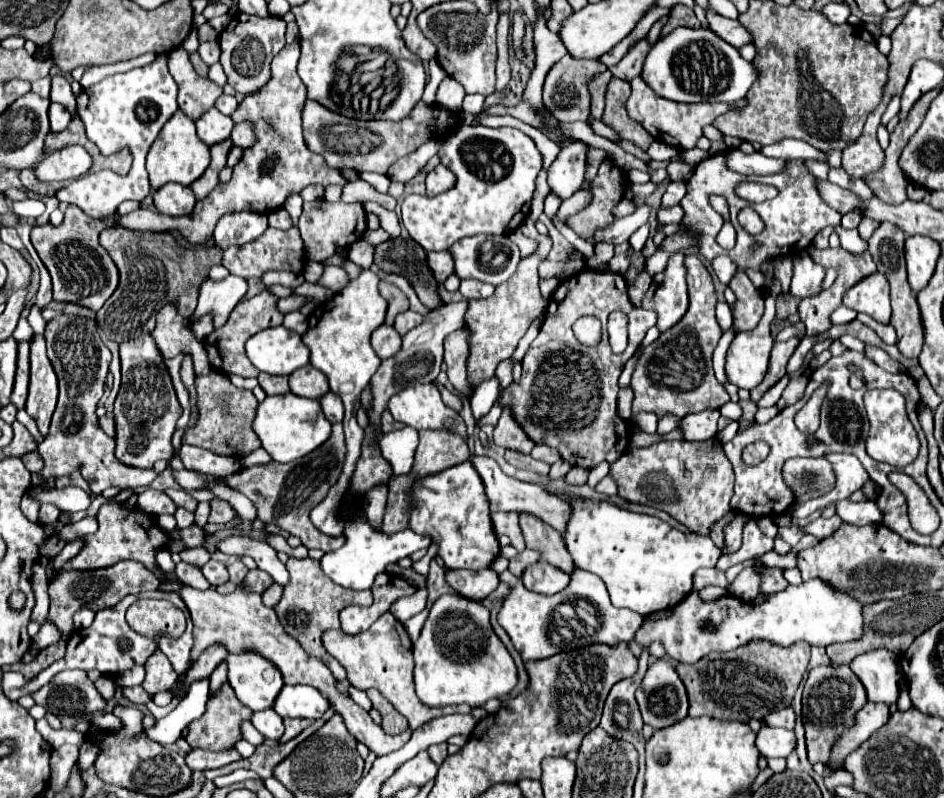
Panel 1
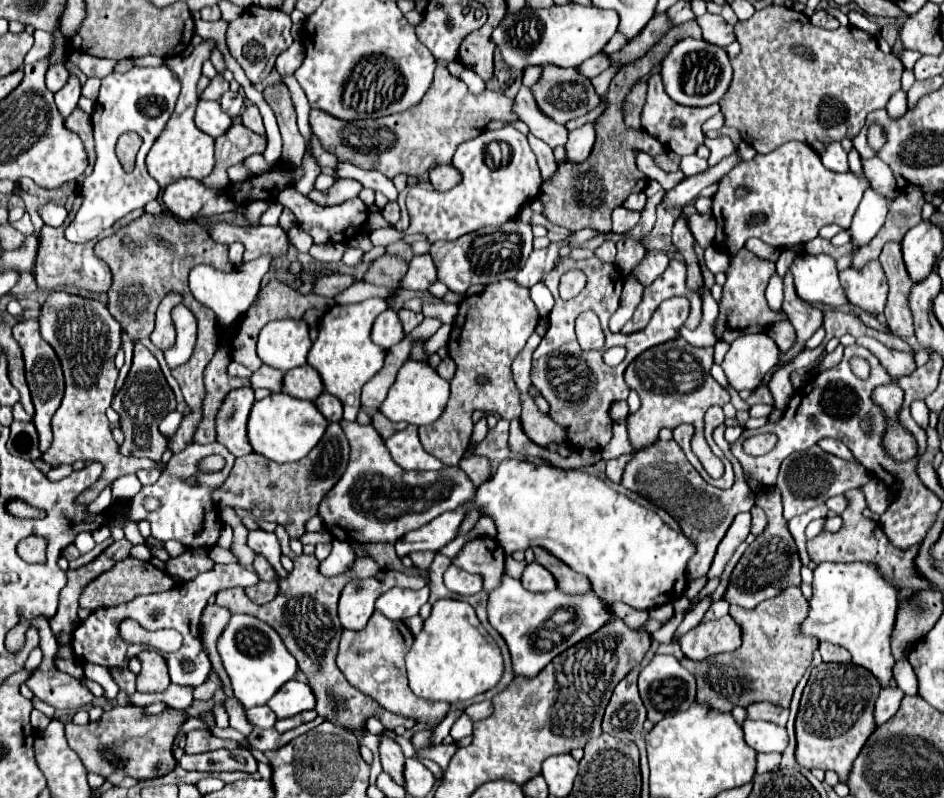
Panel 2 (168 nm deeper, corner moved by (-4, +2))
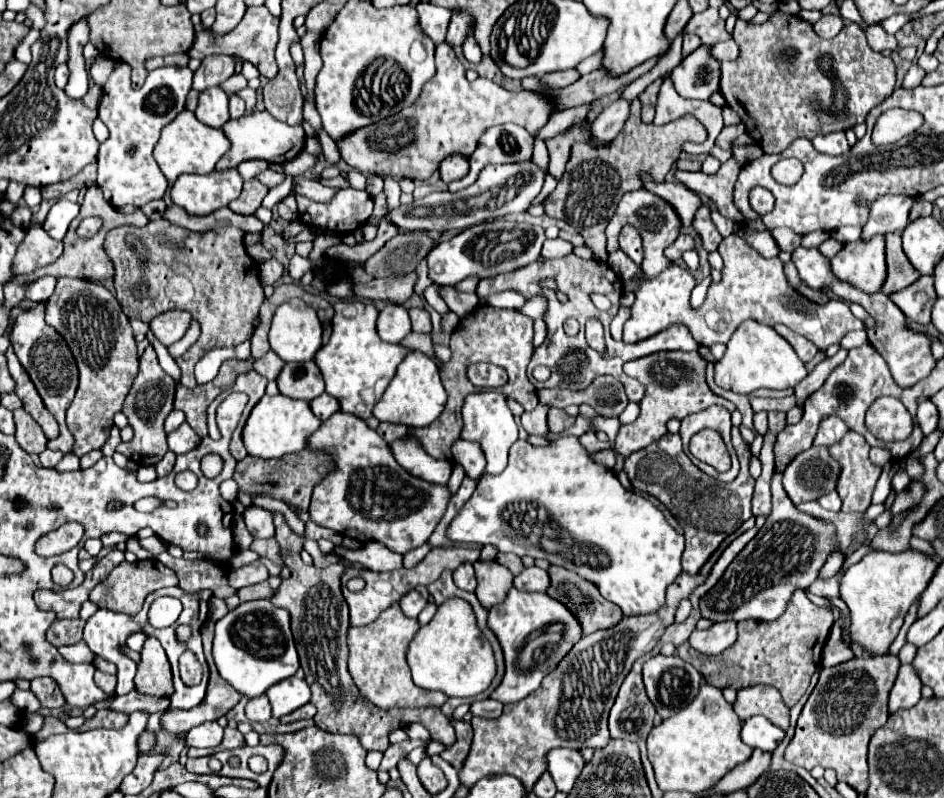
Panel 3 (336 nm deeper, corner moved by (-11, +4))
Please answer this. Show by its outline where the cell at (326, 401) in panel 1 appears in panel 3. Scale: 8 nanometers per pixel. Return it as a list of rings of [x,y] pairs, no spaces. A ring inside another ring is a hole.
[[[321,394],[315,400],[311,400],[311,410],[317,414],[317,418],[327,420],[335,412],[339,412],[339,402],[337,402],[337,398],[333,398],[329,394]]]

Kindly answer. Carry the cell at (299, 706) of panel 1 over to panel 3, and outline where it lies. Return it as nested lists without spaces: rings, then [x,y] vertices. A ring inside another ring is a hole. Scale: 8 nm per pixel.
[[[295,676],[289,678],[289,682],[279,682],[279,686],[271,686],[271,690],[267,690],[267,698],[273,706],[273,716],[281,718],[305,706],[311,700],[311,690],[303,678]]]

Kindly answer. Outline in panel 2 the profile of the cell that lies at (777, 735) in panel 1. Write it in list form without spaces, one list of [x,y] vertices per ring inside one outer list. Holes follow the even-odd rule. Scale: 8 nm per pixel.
[[[746,720],[742,724],[742,730],[744,730],[744,740],[756,752],[784,752],[788,744],[786,728],[780,728],[772,722]]]

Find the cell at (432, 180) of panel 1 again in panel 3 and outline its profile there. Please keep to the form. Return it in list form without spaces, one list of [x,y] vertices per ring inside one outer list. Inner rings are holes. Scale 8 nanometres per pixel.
[[[453,154],[451,158],[445,158],[439,166],[439,174],[445,184],[453,180],[461,180],[463,176],[467,176],[467,172],[469,172],[469,162],[461,154]]]

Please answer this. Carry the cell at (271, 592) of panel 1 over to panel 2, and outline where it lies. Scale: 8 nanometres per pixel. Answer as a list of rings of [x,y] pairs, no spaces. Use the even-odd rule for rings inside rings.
[[[258,582],[256,586],[250,586],[244,590],[246,596],[256,604],[266,604],[278,594],[278,582]]]

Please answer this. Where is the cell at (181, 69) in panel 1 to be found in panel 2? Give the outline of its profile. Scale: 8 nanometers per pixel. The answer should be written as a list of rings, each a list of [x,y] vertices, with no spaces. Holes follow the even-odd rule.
[[[216,76],[212,80],[212,84],[208,84],[208,88],[202,92],[202,100],[220,100],[220,96],[230,88],[230,84],[224,80],[224,76]]]

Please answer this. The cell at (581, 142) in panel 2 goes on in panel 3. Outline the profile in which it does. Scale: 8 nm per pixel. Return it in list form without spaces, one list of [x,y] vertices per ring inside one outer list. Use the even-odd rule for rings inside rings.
[[[617,100],[611,106],[607,106],[593,122],[591,122],[591,134],[597,142],[609,142],[619,134],[629,114],[629,102]]]

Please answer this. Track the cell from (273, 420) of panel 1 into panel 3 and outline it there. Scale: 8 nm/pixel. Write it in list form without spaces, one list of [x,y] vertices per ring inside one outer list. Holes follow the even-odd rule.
[[[283,394],[277,396],[263,396],[257,406],[251,410],[251,416],[243,428],[243,442],[249,456],[259,458],[283,458],[285,454],[301,452],[307,448],[309,436],[321,426],[321,420],[309,408],[305,400],[293,400]]]

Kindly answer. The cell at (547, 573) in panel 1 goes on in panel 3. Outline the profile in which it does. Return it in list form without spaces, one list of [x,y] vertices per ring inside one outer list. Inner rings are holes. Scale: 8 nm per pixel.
[[[531,566],[531,568],[525,568],[521,574],[517,574],[513,584],[515,584],[517,590],[525,590],[525,592],[545,592],[549,588],[551,580],[549,580],[547,570],[537,568],[537,566]]]

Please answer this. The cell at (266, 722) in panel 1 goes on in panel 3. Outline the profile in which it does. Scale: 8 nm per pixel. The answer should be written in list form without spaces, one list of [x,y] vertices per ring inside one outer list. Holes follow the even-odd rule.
[[[263,696],[263,698],[251,698],[249,704],[245,706],[245,714],[251,722],[267,722],[271,718],[271,704],[269,704],[269,698]]]

